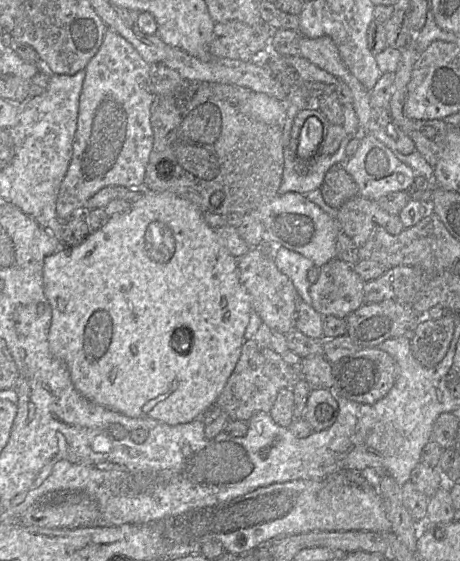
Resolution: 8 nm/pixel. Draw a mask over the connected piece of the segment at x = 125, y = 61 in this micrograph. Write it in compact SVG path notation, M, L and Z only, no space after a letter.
M108 28L98 52L88 62L85 71L86 75L79 99L72 158L60 184L56 200L56 214L61 221L75 209L85 207L87 200L106 186L142 188L153 147L150 109L155 95L151 91L150 84L151 65L140 56L130 42Z

